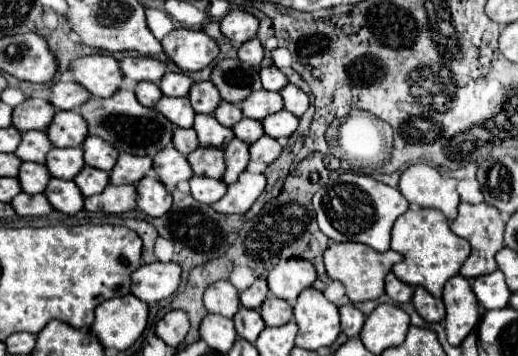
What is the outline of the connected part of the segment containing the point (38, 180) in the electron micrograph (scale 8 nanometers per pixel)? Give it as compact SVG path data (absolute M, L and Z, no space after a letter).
M22 163L18 181L20 181L24 193L36 195L46 189L46 183L50 181L50 171L46 171L46 167L42 163Z

